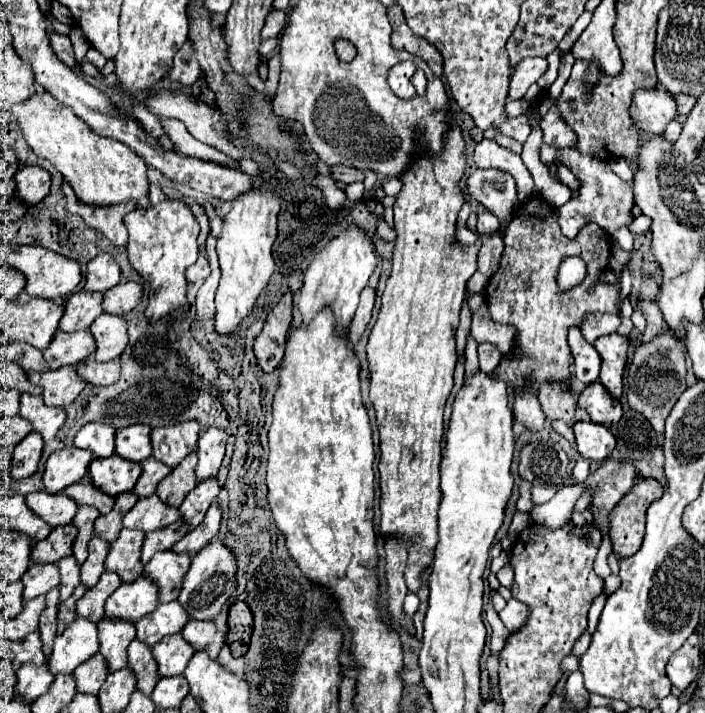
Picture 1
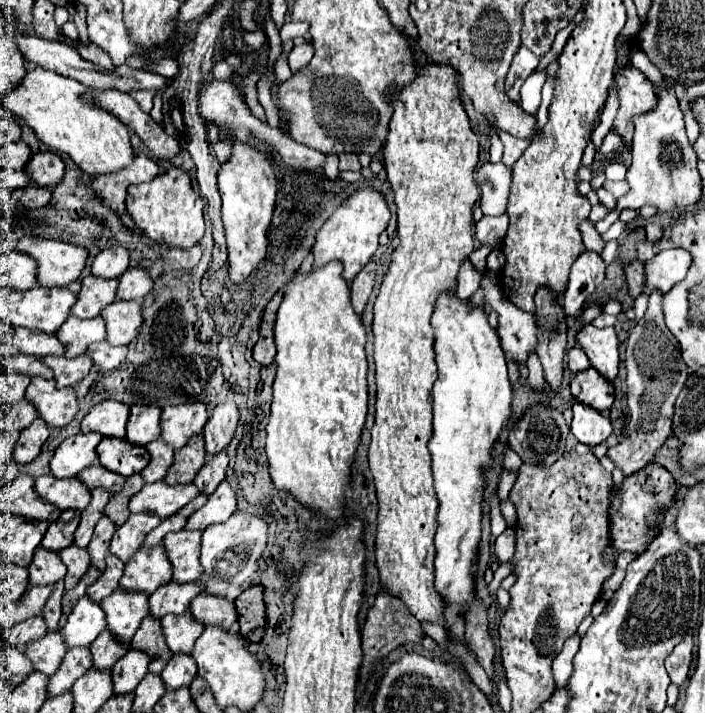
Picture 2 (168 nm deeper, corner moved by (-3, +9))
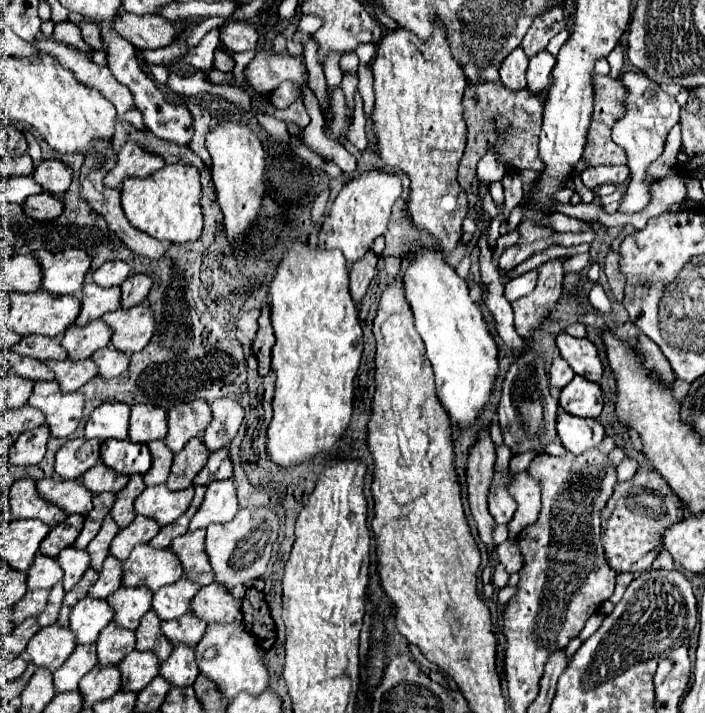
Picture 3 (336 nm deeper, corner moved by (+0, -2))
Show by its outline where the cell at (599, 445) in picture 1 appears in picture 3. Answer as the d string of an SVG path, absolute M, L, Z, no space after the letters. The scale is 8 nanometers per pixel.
M558 412L558 436L564 448L572 454L580 454L588 448L596 448L604 440L604 428L598 420L578 418L568 412Z

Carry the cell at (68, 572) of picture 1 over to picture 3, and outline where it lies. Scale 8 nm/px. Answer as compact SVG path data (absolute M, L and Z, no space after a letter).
M64 548L58 554L58 564L64 570L64 590L70 592L82 578L82 574L90 568L90 558L86 550L76 548Z

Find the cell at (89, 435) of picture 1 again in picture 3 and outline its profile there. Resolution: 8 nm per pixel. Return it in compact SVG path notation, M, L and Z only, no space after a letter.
M122 402L114 404L100 404L88 418L84 436L86 438L98 438L98 440L124 440L128 438L128 418L130 418L130 406Z

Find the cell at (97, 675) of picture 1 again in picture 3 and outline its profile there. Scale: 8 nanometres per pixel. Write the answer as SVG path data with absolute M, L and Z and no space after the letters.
M110 622L102 632L96 642L98 648L98 662L100 666L116 666L128 652L134 650L134 632L116 628L114 622Z

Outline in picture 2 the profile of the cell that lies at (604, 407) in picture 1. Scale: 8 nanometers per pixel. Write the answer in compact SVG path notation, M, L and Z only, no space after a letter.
M587 367L585 371L579 371L571 379L571 395L577 401L585 401L593 409L607 413L613 405L613 385L603 375L595 373L595 369Z

